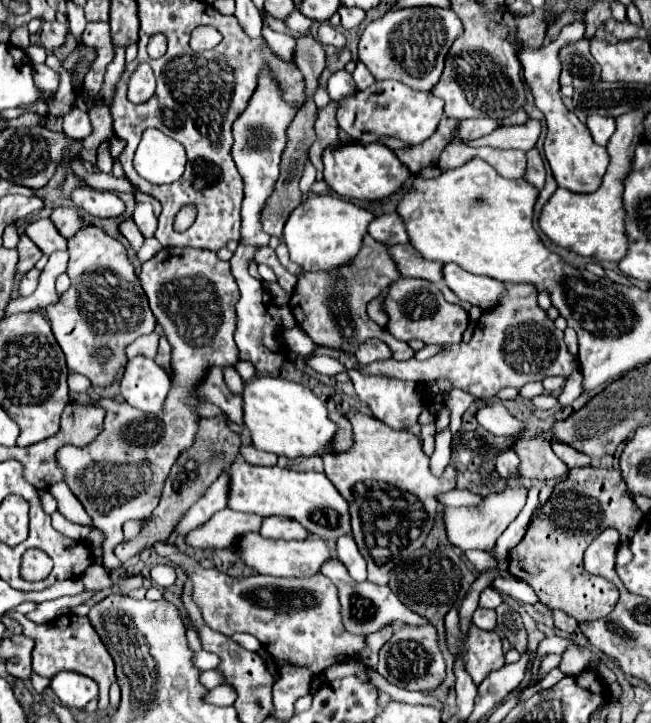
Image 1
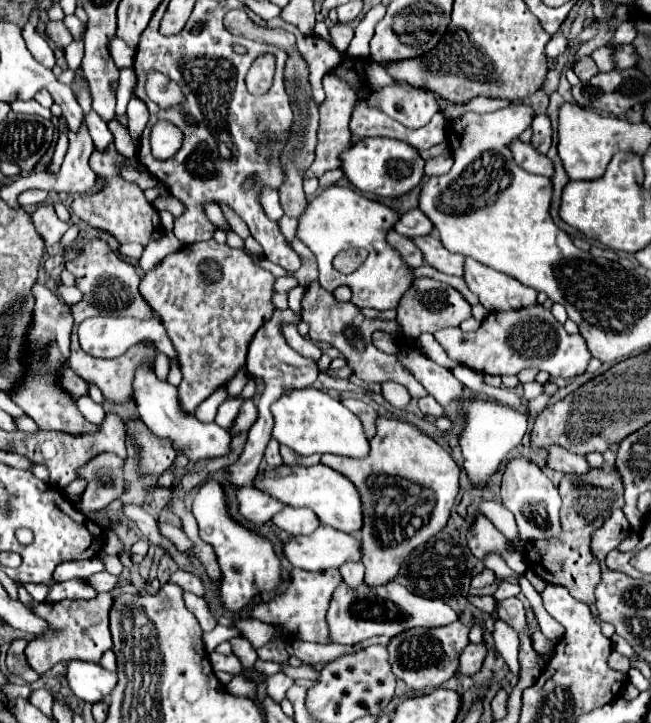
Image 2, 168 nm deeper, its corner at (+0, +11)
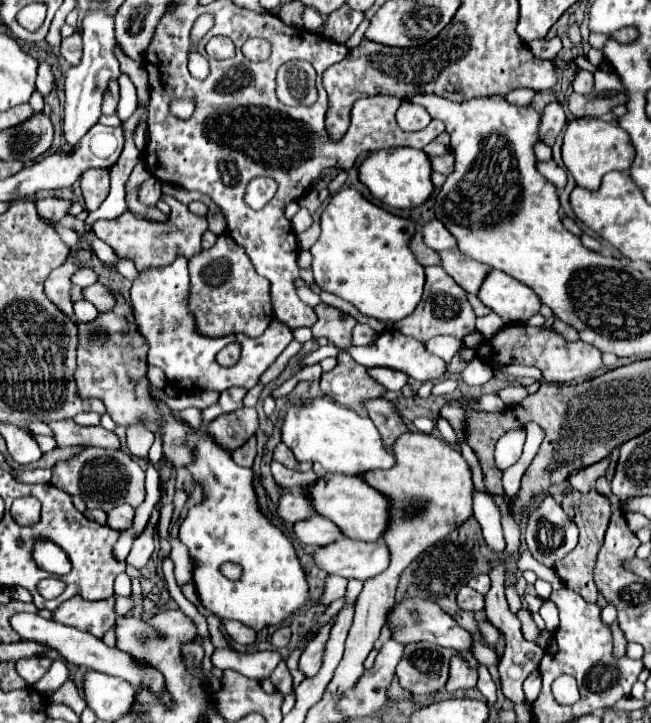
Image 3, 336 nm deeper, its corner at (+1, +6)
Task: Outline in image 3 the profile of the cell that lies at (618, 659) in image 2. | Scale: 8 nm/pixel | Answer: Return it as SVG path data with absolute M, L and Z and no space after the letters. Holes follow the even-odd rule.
M617 622L613 624L611 632L613 632L613 648L615 648L615 658L623 658L623 654L625 654L625 650L627 650L627 640L625 640L623 632L619 630Z

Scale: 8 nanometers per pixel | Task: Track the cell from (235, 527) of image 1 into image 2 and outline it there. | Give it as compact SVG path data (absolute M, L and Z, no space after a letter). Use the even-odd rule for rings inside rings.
M242 487L238 491L238 503L242 515L254 523L266 523L286 507L284 503L260 491L258 487Z

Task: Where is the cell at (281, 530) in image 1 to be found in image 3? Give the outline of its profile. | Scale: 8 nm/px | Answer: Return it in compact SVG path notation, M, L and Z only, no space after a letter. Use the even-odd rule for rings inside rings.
M311 516L305 520L297 520L293 524L293 532L301 544L311 544L311 546L325 546L341 538L339 528L323 516Z

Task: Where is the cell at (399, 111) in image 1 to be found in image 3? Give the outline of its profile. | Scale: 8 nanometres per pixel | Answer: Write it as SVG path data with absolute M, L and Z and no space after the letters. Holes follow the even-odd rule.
M401 102L399 110L395 114L395 120L401 130L417 132L417 130L423 130L431 122L431 116L427 114L427 110L423 106L417 106L411 102Z

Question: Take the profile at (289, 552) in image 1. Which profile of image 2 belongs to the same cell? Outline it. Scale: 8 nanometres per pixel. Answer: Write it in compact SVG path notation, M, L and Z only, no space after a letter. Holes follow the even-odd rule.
M322 525L308 537L292 537L292 541L284 543L284 553L294 567L306 571L324 571L332 567L338 569L348 561L362 561L360 539L340 533L328 525Z

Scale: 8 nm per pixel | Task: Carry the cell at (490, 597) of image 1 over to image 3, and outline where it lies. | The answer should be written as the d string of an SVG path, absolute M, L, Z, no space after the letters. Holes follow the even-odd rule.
M479 574L479 576L475 576L475 578L469 580L469 586L473 590L477 590L479 594L487 594L487 590L491 588L491 580L487 578L487 574Z

